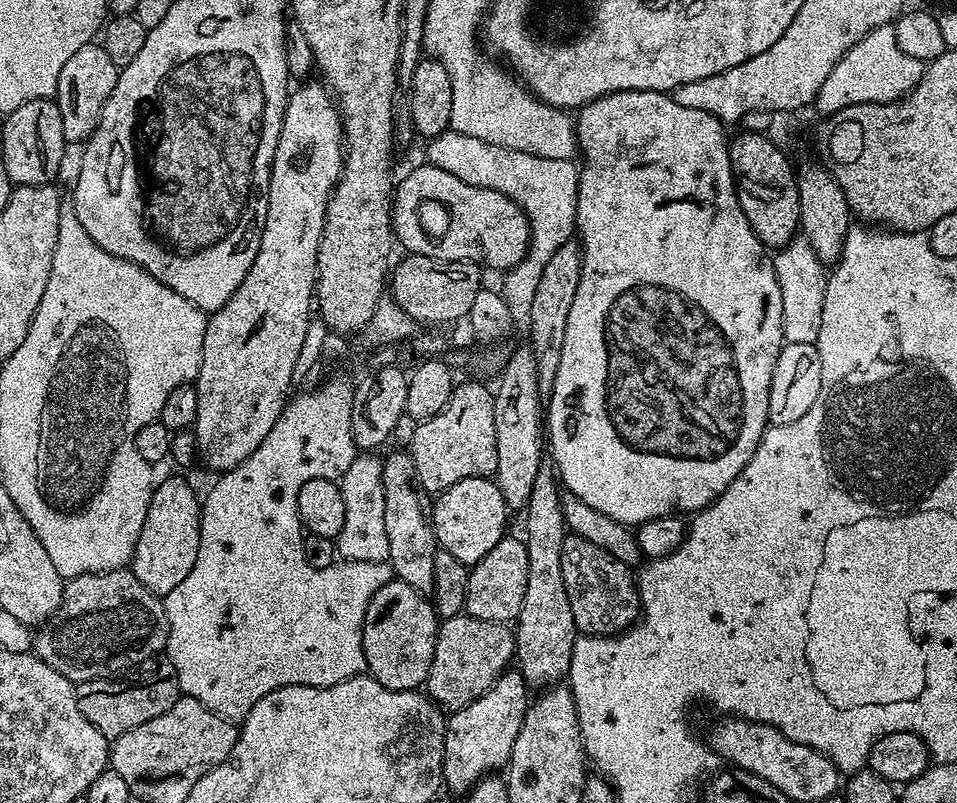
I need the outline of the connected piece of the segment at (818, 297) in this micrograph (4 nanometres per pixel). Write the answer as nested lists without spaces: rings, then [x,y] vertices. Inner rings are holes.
[[[803,238],[791,240],[787,246],[779,249],[772,265],[778,278],[778,290],[782,290],[782,334],[785,344],[815,344],[818,330],[822,330],[822,302],[826,298],[828,285],[826,266],[818,254],[814,254],[814,246]]]

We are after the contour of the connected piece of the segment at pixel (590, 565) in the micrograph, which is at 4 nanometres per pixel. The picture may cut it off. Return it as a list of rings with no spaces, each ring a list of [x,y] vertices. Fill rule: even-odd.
[[[565,535],[562,542],[562,582],[566,582],[566,598],[570,598],[570,610],[574,614],[577,633],[586,636],[615,636],[631,628],[640,618],[640,589],[633,569],[618,562],[618,558],[602,550],[602,546],[586,542],[586,538]]]

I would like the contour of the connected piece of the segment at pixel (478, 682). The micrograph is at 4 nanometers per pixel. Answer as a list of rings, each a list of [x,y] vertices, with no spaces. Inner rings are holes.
[[[467,614],[444,620],[436,634],[434,658],[426,681],[427,695],[445,709],[465,708],[494,686],[515,655],[516,638],[508,624],[486,622]]]

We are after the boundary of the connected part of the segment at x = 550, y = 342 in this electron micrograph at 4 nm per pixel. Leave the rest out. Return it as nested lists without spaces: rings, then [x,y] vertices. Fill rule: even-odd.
[[[569,242],[558,247],[543,267],[534,302],[531,303],[530,320],[526,333],[532,341],[530,347],[536,354],[536,377],[541,397],[552,395],[554,378],[558,374],[558,362],[562,358],[562,342],[566,338],[566,318],[570,316],[570,305],[574,302],[574,290],[578,288],[578,278],[582,272],[579,243]]]

